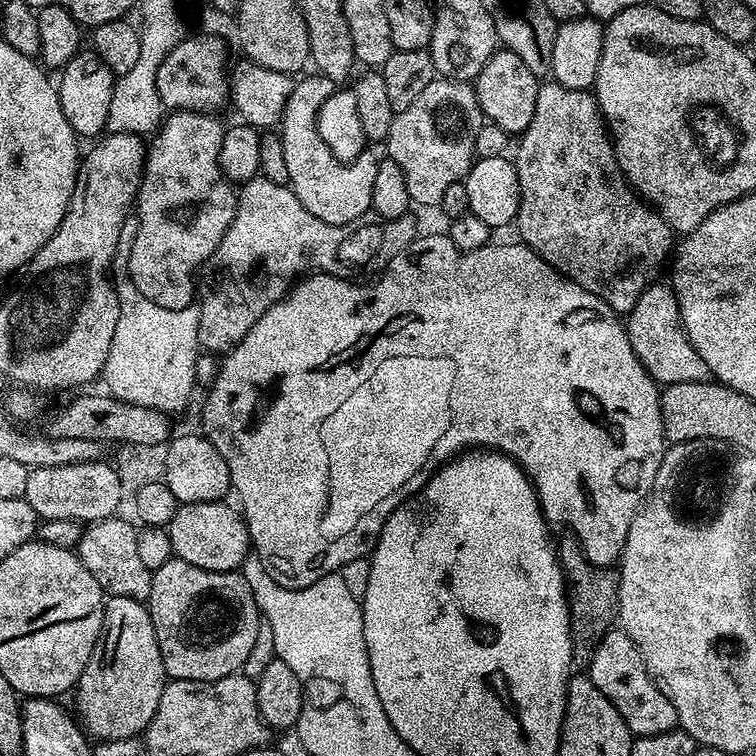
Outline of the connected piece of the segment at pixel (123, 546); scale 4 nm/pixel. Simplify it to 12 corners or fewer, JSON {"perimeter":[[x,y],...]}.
{"perimeter":[[89,523],[78,555],[108,596],[147,601],[152,573],[138,528]]}

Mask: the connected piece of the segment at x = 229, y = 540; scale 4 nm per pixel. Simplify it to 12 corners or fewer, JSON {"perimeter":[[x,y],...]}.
{"perimeter":[[228,502],[181,503],[167,527],[173,557],[237,571],[250,555]]}

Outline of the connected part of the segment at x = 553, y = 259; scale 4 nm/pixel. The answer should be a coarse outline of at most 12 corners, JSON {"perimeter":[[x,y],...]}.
{"perimeter":[[541,85],[519,239],[626,314],[673,251],[587,89]]}

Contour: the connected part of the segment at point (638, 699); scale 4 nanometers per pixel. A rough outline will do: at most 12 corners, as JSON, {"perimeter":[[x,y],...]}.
{"perimeter":[[623,630],[586,674],[633,737],[673,731],[676,711]]}

